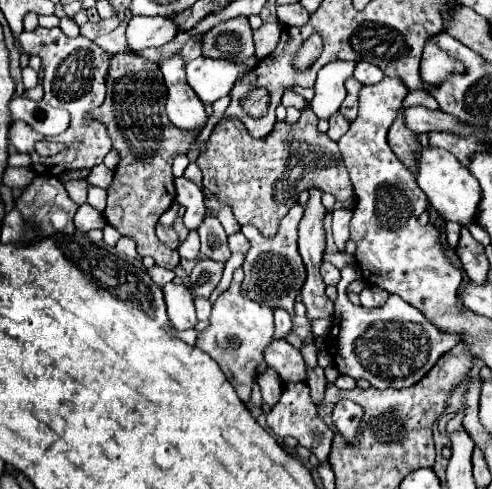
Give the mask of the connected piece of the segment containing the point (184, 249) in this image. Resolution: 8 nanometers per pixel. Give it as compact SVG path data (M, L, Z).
M197 230L189 231L187 240L177 248L179 256L181 258L187 258L187 260L197 260L199 258L199 234Z

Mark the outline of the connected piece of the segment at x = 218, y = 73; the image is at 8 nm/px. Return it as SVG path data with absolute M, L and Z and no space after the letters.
M201 56L193 62L187 62L187 84L193 88L193 92L201 98L203 104L213 104L215 100L229 94L237 80L237 74L251 70L255 64L255 58L249 58L241 64L233 64L227 60L213 60Z

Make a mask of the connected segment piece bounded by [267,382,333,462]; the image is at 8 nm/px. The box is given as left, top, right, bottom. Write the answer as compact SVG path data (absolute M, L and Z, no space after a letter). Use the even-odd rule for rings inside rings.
M285 384L283 386L283 394L281 400L277 402L277 406L271 410L271 414L267 416L267 426L275 432L275 436L285 438L285 436L293 436L301 446L309 448L319 462L325 462L329 458L331 452L331 440L333 440L333 432L323 424L323 420L317 414L315 404L311 402L309 396L309 386L307 384Z

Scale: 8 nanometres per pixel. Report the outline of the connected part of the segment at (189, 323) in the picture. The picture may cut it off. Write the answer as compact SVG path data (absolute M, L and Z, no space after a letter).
M165 284L165 304L167 304L167 316L175 330L185 330L193 328L197 324L195 318L195 308L193 308L193 296L185 284Z

